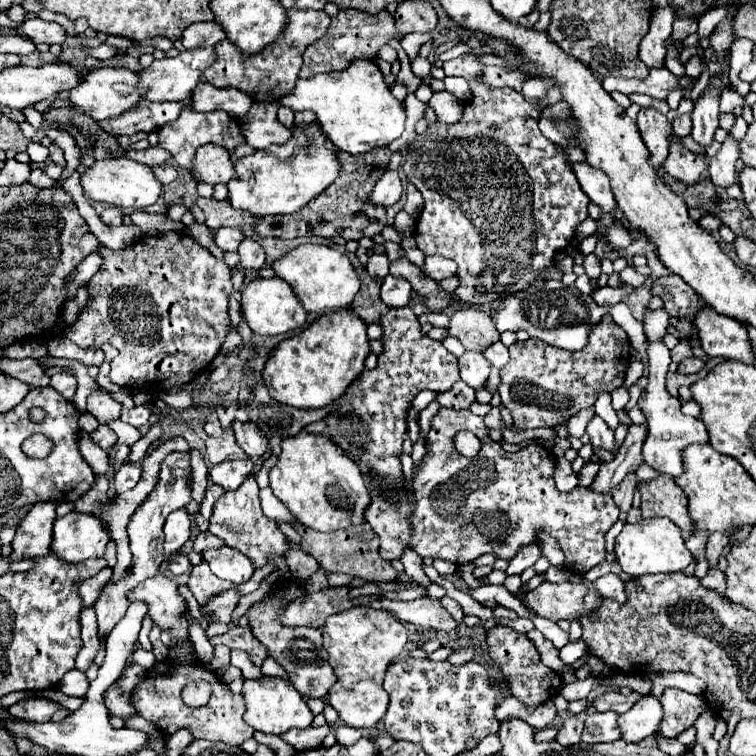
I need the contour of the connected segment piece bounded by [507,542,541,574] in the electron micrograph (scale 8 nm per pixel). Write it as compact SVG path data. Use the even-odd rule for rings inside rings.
M533 542L529 546L519 548L515 558L509 562L507 574L521 574L525 568L533 566L539 560L539 556L541 556L541 544L539 542Z

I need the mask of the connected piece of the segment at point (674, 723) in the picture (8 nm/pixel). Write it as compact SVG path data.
M665 688L661 696L661 704L665 716L659 726L659 734L665 738L675 738L683 730L691 728L703 710L701 698L679 688Z

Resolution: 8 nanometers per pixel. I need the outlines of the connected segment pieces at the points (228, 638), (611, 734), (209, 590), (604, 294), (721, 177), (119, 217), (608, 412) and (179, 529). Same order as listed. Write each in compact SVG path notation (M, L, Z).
M231 628L223 638L223 644L227 644L229 648L239 648L245 650L251 656L251 662L255 666L261 668L263 660L267 658L267 654L261 654L261 644L251 636L251 628Z
M591 712L585 718L585 730L581 740L587 744L619 740L621 730L617 726L617 716L617 712Z
M203 562L199 566L193 566L191 574L189 574L189 582L187 582L189 590L193 592L193 596L197 598L199 606L207 604L213 596L217 596L219 592L225 592L229 588L233 588L231 582L227 580L219 580L211 570L209 564Z
M621 284L621 286L617 286L617 288L595 288L593 290L593 298L595 298L595 302L599 304L599 306L613 306L613 304L617 304L617 302L621 302L621 300L625 300L631 292L633 292L635 288L633 286L629 286L629 284Z
M727 136L727 140L721 144L717 156L709 162L709 176L713 184L717 186L731 186L737 182L735 178L735 162L739 158L739 144L733 136Z
M105 208L101 212L101 220L107 224L107 226L121 226L123 224L123 210L121 208Z
M601 394L599 396L599 400L595 402L595 412L607 422L607 426L611 430L615 430L619 426L619 420L617 420L617 414L615 414L615 410L611 406L611 396L609 394Z
M179 508L167 516L165 522L165 552L171 554L179 550L189 540L191 516L185 508Z

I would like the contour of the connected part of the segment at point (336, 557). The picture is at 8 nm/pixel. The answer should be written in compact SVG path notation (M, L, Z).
M295 522L295 530L301 536L301 550L307 552L309 556L313 556L327 572L345 572L345 574L353 574L365 580L383 580L383 582L391 582L397 580L397 570L391 566L391 562L385 562L379 556L379 536L373 532L373 528L363 522L359 526L349 526L345 530L339 532L331 532L331 534L323 534L323 532L315 532L311 528L305 528L303 524Z

